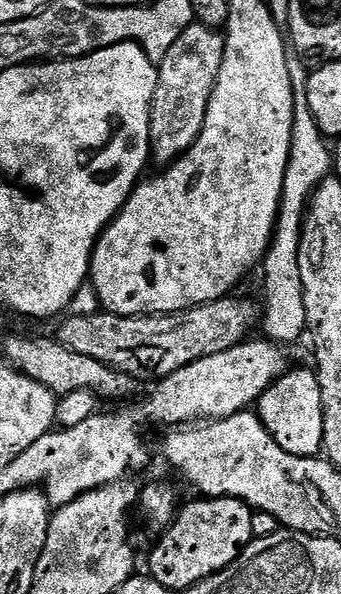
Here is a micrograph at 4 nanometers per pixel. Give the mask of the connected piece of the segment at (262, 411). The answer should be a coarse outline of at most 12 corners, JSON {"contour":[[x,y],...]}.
{"contour":[[289,370],[256,404],[285,452],[325,446],[323,391],[313,370]]}

